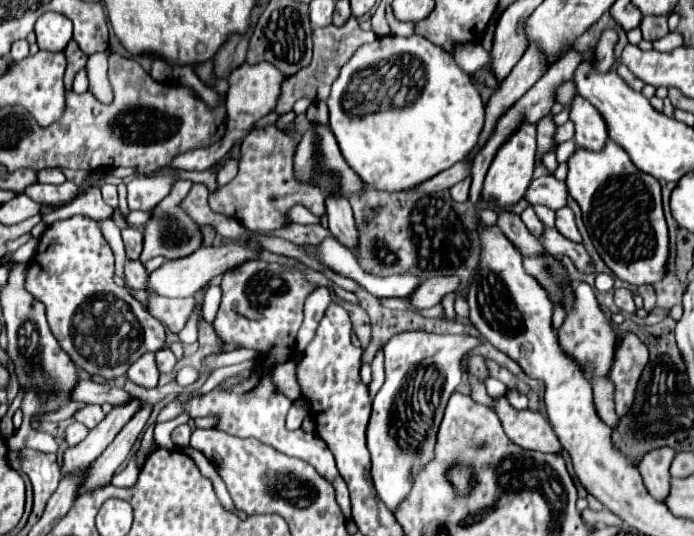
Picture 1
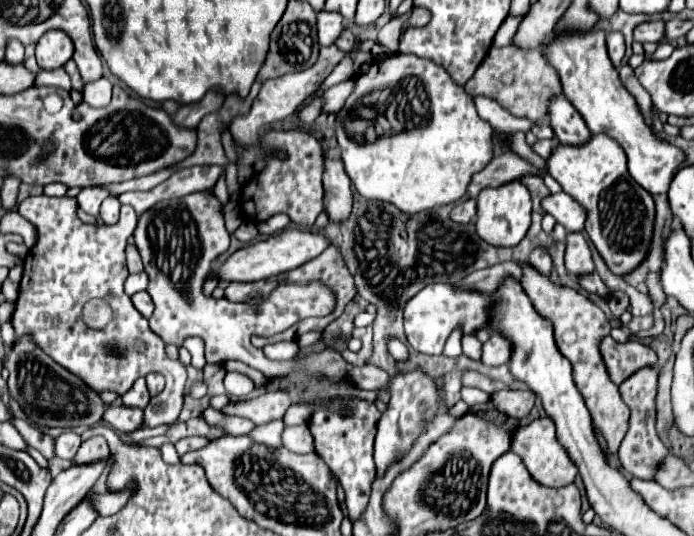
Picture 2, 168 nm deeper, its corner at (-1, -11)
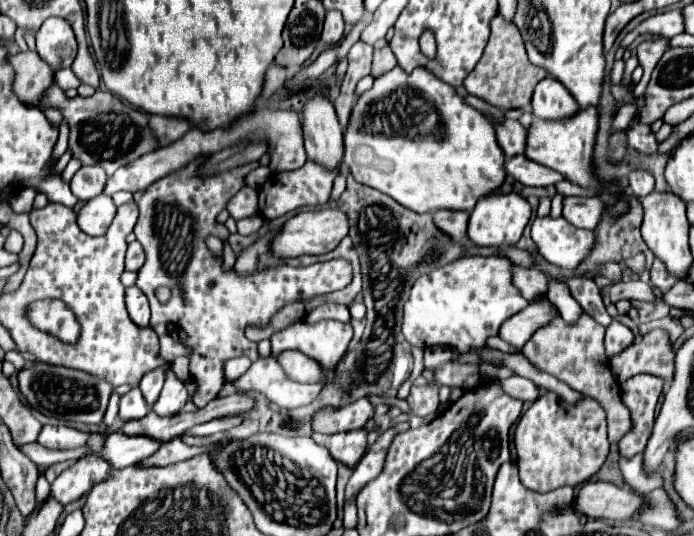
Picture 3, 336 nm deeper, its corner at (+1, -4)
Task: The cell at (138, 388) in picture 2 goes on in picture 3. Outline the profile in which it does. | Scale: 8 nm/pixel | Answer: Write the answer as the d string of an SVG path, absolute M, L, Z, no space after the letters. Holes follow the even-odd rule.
M132 388L126 394L120 396L120 418L122 420L132 420L132 418L142 418L148 412L148 404L144 404L144 396L140 388Z

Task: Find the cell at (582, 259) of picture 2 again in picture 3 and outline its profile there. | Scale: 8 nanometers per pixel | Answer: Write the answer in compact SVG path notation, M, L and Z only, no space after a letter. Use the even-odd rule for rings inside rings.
M578 276L578 278L570 278L566 280L566 284L570 286L572 296L580 302L580 306L602 326L608 326L612 322L610 314L606 312L606 306L602 302L600 290L596 286L596 282L590 276Z

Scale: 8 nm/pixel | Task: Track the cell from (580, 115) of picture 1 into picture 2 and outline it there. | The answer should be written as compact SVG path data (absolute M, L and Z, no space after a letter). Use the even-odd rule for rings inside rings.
M556 95L550 99L548 119L550 119L550 127L560 143L578 145L578 143L586 143L586 139L590 139L590 131L584 123L582 115L578 115L578 111L574 111L574 105L564 95Z

